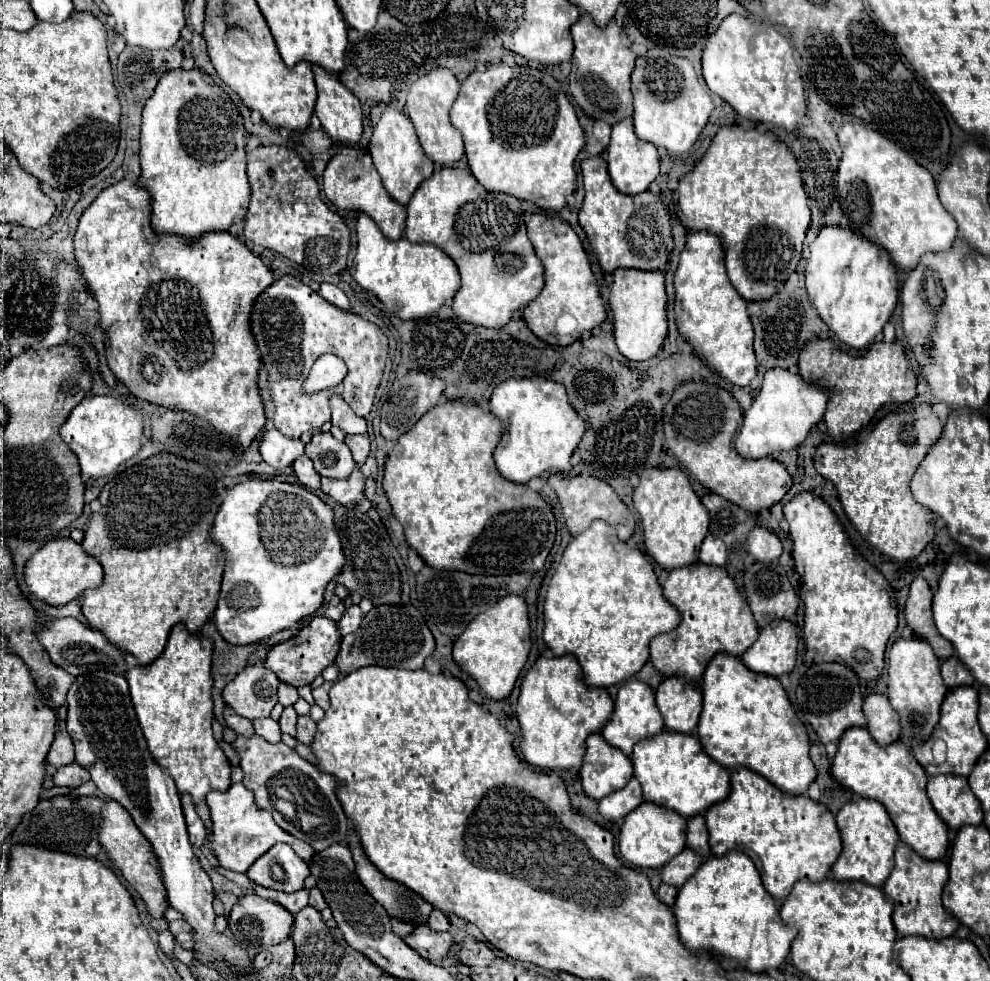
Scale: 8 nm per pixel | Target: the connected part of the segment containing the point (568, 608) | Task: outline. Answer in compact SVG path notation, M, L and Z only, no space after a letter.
M594 520L594 524L582 534L574 536L566 546L562 560L548 584L544 600L544 642L554 652L554 656L572 654L578 658L584 682L590 688L608 688L612 684L624 682L626 678L640 672L646 664L650 650L648 644L658 634L668 634L680 624L680 614L670 608L662 596L662 588L656 580L652 564L640 550L628 548L618 542L618 536L610 524Z

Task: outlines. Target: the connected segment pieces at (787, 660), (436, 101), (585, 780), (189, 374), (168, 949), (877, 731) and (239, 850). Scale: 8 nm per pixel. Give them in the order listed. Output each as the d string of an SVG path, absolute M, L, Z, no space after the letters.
M774 620L774 624L768 624L766 628L760 630L758 640L742 654L742 662L748 670L756 674L766 674L780 678L782 674L790 674L794 664L796 664L796 648L798 648L798 636L796 628L788 620Z
M436 68L434 72L428 72L426 76L420 76L408 90L404 112L410 116L418 140L424 148L424 154L436 164L436 166L452 166L464 156L464 142L460 132L450 124L448 112L458 96L460 84L454 78L454 74L448 68Z
M600 734L590 736L586 746L584 764L580 770L584 792L594 800L602 800L604 796L624 788L632 778L630 758L610 748Z
M128 180L116 182L114 186L102 190L98 194L98 198L84 210L84 214L80 216L76 234L74 234L74 256L78 262L80 274L84 276L86 284L88 284L90 296L94 296L94 300L98 302L100 328L106 332L108 368L130 390L130 394L140 400L146 400L150 404L168 408L168 410L182 410L182 412L196 414L200 418L204 418L206 422L210 422L216 432L220 432L228 438L234 438L234 448L248 448L252 444L252 440L258 436L258 432L264 428L264 422L266 422L264 406L262 406L258 386L256 386L260 354L258 354L258 348L250 334L248 316L250 316L254 298L274 282L272 270L260 258L256 258L244 242L230 236L228 232L214 232L214 234L208 232L206 238L198 238L194 244L186 244L184 240L178 240L176 236L156 236L156 232L150 228L150 196L146 196L146 192L142 192L142 188L138 184L130 184Z
M170 930L158 932L158 946L162 948L164 954L172 954L172 948L174 948L174 936L172 936Z
M870 694L864 700L864 714L868 720L866 730L874 736L878 746L890 746L894 744L894 732L896 740L900 734L900 724L898 724L898 714L890 708L890 702L882 694Z
M242 782L232 784L228 788L228 792L224 792L222 796L206 796L210 814L212 814L212 850L220 862L222 868L234 870L234 872L246 872L250 868L250 864L254 860L258 860L264 852L268 852L274 844L278 842L286 842L292 846L292 850L302 858L302 860L310 860L310 856L314 854L314 850L310 848L310 844L294 838L292 834L284 832L272 818L270 812L260 810L254 802L254 794L252 790L248 790Z

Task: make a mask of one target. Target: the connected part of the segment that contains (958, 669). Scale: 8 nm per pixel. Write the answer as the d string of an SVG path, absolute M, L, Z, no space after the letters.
M954 656L950 660L944 660L940 670L942 670L942 680L944 680L946 688L950 688L950 690L974 684L974 678L970 676L970 672L966 672L964 664L960 664L960 660L956 660Z

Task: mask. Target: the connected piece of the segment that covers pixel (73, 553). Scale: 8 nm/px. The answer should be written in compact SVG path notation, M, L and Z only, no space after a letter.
M56 538L46 542L24 566L24 580L32 596L50 606L64 606L78 598L88 588L98 588L102 584L102 566L82 552L82 546L70 538Z

